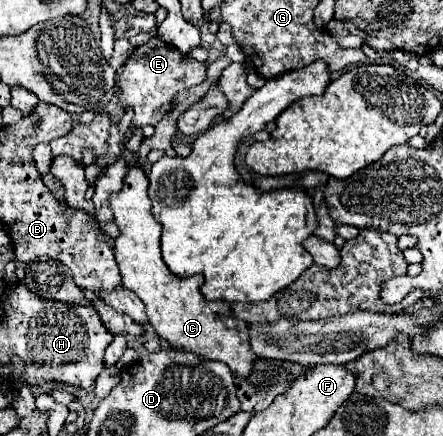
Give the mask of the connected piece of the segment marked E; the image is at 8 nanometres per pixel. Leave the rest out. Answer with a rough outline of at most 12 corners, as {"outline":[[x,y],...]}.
{"outline":[[151,38],[117,70],[133,128],[157,122],[207,68]]}

